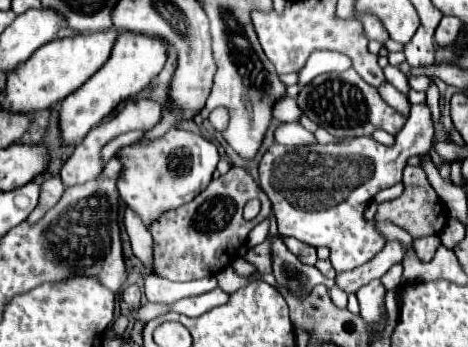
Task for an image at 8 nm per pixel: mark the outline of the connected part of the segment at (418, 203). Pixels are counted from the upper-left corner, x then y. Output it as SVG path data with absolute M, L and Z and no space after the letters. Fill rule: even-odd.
M408 164L404 168L404 192L402 192L402 196L398 196L390 202L378 204L374 220L388 220L388 222L404 228L406 232L410 232L412 238L424 238L424 236L440 234L440 230L446 226L448 216L444 212L444 206L442 206L436 190L430 186L422 166L410 166Z

